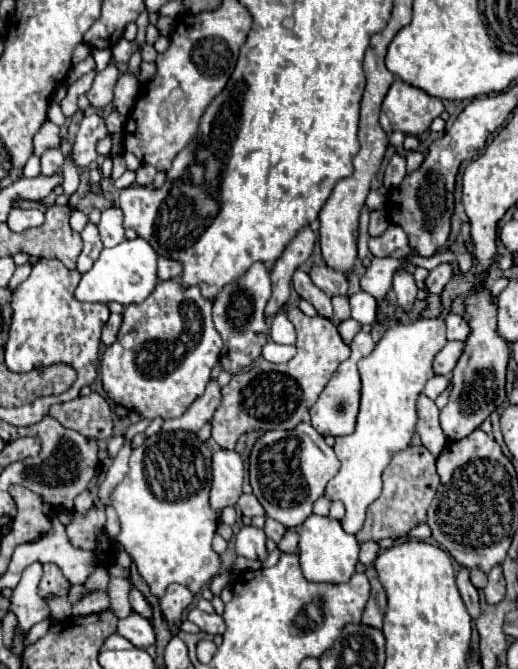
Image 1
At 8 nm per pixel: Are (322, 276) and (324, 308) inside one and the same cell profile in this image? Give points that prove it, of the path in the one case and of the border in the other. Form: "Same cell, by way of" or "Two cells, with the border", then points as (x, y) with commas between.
Two cells, with the border (309, 273), (311, 280), (314, 282), (314, 285), (317, 285), (322, 291), (324, 291), (326, 295), (328, 295), (328, 297), (331, 298)

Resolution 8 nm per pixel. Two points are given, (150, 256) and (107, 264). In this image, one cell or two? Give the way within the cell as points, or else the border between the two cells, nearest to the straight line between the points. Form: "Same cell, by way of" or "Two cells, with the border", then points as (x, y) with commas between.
Same cell, by way of (128, 259)

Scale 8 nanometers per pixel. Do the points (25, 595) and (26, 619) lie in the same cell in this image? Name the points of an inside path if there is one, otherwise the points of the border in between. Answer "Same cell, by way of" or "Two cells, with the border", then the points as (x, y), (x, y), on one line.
Same cell, by way of (31, 618)

